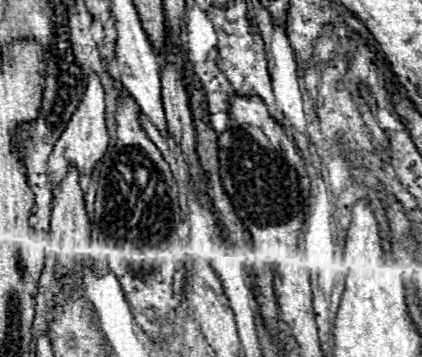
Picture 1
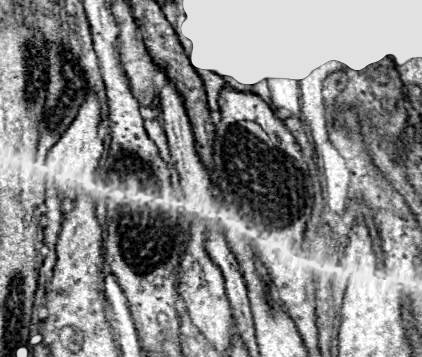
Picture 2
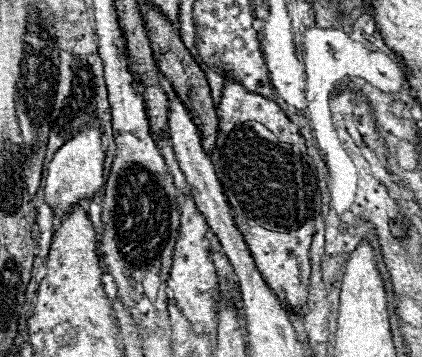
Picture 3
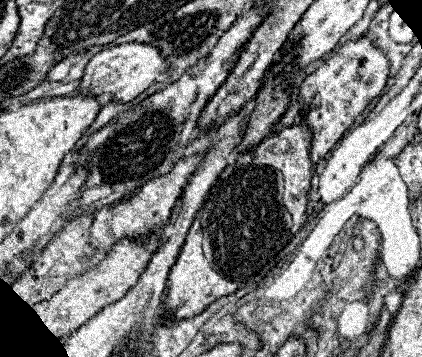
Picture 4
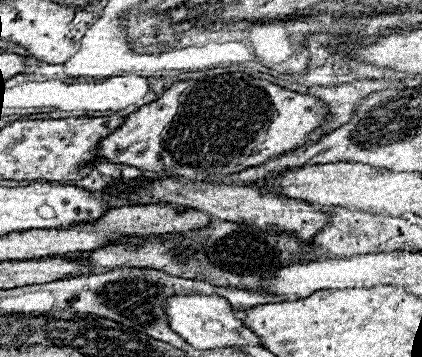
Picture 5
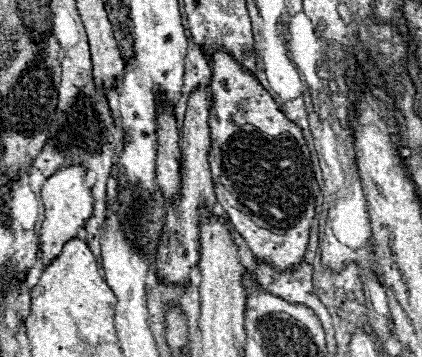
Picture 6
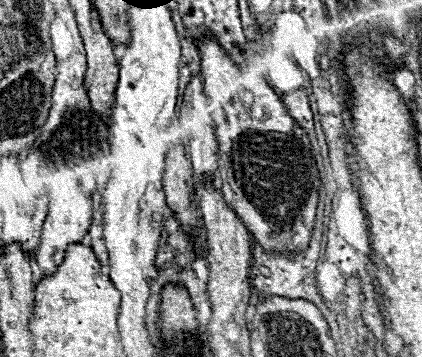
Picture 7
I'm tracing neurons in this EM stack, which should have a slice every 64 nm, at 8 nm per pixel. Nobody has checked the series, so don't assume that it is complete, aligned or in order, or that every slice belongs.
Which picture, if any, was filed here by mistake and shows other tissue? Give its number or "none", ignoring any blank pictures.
none

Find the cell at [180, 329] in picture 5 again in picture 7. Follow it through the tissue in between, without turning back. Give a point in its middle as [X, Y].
[71, 210]

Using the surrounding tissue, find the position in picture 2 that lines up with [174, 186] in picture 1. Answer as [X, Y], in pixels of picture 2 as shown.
[171, 188]

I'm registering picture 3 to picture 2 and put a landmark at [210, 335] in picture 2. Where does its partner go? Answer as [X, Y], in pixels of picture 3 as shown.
[204, 334]

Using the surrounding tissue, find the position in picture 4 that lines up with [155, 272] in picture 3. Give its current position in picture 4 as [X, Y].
[103, 192]

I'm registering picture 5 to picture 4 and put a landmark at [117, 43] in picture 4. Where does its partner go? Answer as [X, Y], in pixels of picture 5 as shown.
[179, 340]

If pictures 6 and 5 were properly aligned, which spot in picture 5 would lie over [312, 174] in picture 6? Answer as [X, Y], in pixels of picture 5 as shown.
[221, 78]

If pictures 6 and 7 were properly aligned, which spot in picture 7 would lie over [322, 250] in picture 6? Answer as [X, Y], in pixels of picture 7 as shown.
[328, 248]

